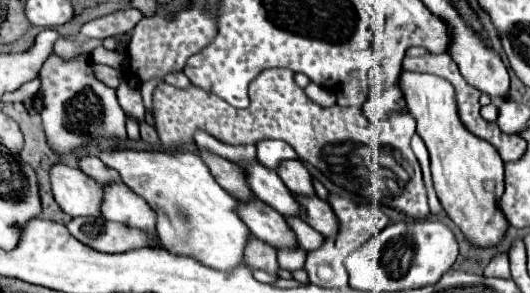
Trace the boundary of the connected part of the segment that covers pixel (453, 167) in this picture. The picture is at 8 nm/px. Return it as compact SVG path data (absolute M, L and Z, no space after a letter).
M401 71L399 87L405 93L411 117L417 121L417 135L429 151L433 183L443 209L473 245L495 245L507 231L507 221L497 207L503 195L503 159L491 143L475 137L463 125L455 107L455 89L447 79Z

